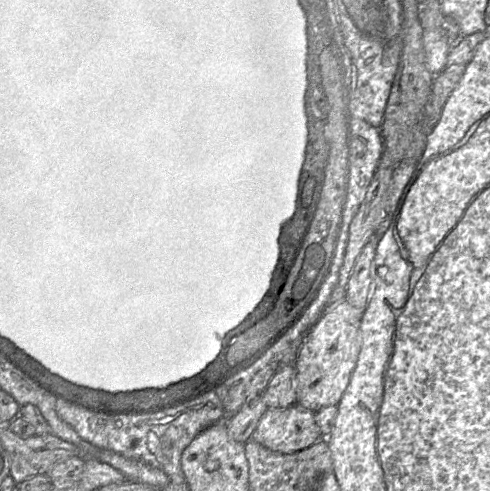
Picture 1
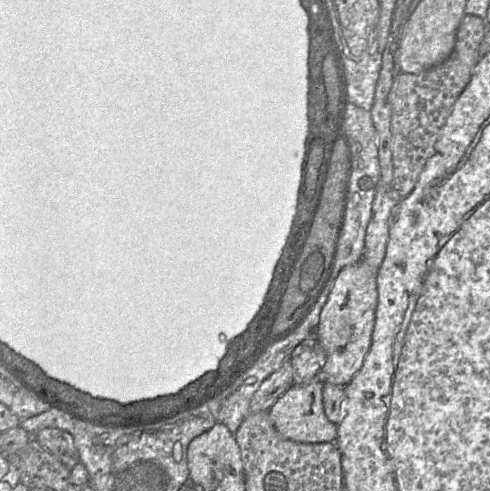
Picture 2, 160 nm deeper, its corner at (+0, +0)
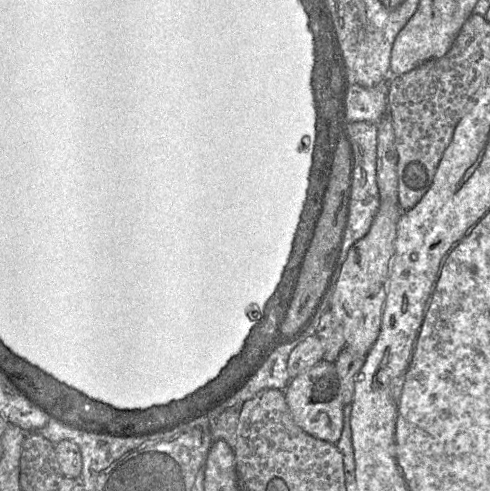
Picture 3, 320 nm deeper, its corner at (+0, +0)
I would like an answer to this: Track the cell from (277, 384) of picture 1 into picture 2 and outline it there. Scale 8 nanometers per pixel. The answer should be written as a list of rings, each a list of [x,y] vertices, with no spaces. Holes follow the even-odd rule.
[[[311,336],[298,345],[290,356],[293,368],[293,383],[303,385],[315,379],[323,363],[323,350],[316,336]]]

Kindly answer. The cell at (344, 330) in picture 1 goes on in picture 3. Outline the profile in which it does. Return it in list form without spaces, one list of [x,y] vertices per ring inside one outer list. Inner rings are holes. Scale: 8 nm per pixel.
[[[382,202],[368,233],[349,250],[342,266],[330,310],[343,327],[345,349],[367,354],[381,329],[387,283],[395,254],[397,225],[402,215],[398,202]]]

